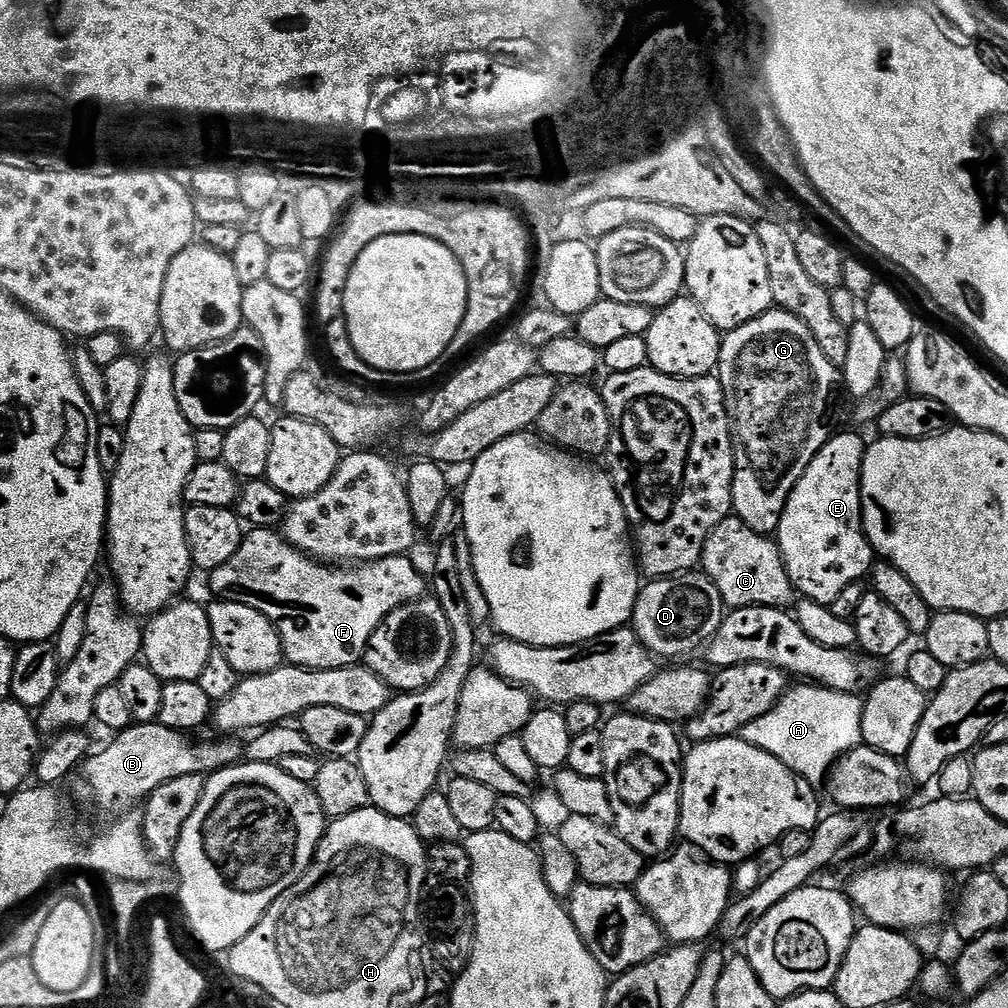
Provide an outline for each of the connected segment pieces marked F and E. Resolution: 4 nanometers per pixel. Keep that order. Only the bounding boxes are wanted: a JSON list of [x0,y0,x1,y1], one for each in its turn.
[[207,528,426,668],[774,432,874,606]]

